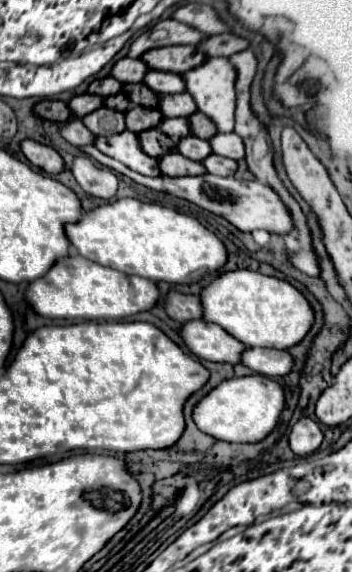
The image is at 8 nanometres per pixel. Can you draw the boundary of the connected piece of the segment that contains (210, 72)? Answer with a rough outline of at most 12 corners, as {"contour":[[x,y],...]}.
{"contour":[[223,57],[183,77],[221,133],[235,125],[235,71]]}

